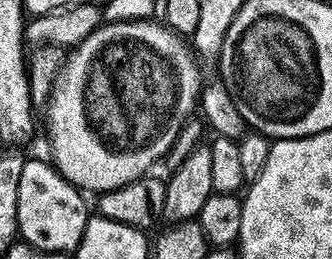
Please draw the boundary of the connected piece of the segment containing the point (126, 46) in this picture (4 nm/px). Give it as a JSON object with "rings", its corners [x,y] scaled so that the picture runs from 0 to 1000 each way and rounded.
{"rings":[[[455,69],[422,81],[310,89],[286,124],[265,131],[265,147],[253,147],[253,162],[241,162],[229,181],[196,205],[175,270],[175,297],[163,309],[163,344],[133,417],[133,429],[139,429],[139,494],[151,506],[151,591],[145,591],[145,602],[193,691],[211,710],[229,714],[238,734],[304,749],[422,691],[461,653],[452,645],[473,618],[491,614],[497,622],[509,606],[512,575],[536,544],[542,502],[557,490],[566,459],[587,444],[614,336],[614,305],[608,309],[605,286],[596,282],[599,236],[590,228],[587,205],[569,181],[560,189],[548,170],[557,170],[551,143],[530,124],[515,124],[497,89]]]}

